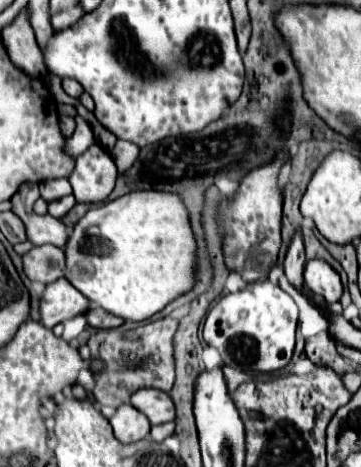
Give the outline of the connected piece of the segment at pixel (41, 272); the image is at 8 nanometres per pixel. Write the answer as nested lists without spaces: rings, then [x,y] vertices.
[[[33,246],[27,254],[23,254],[23,270],[29,280],[37,280],[49,284],[63,276],[65,254],[57,246]]]

